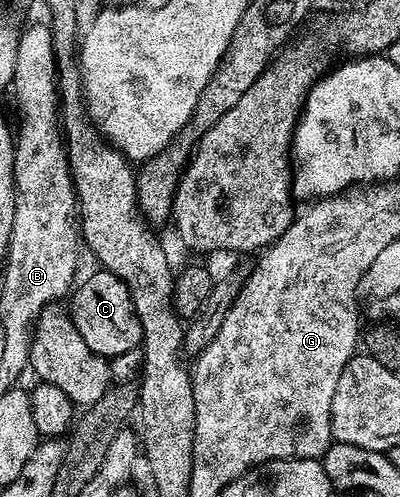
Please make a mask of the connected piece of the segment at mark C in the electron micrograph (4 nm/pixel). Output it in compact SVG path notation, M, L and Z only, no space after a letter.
M104 270L96 271L85 281L82 279L71 296L71 315L79 334L83 334L83 342L87 342L93 355L106 358L141 348L142 330L128 287L115 274Z

